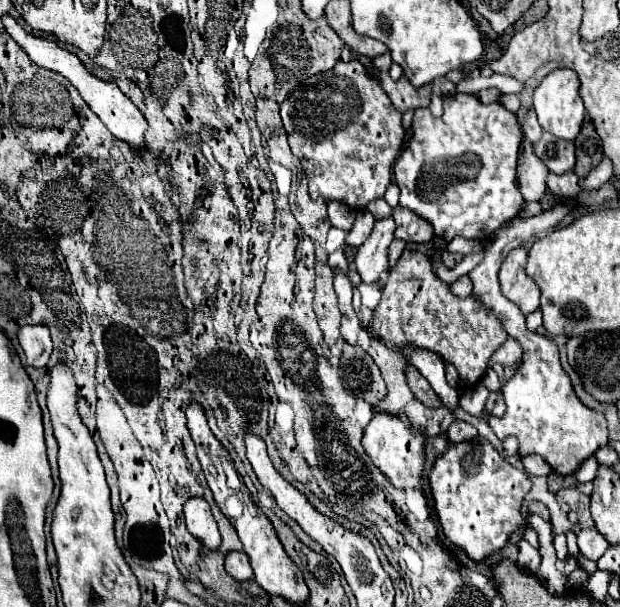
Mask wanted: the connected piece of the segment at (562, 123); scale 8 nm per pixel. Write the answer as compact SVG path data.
M554 69L550 71L542 83L534 89L534 103L532 103L536 115L538 115L538 123L544 131L566 139L566 141L574 141L576 135L580 133L582 121L584 121L584 103L578 95L578 75L572 69Z

